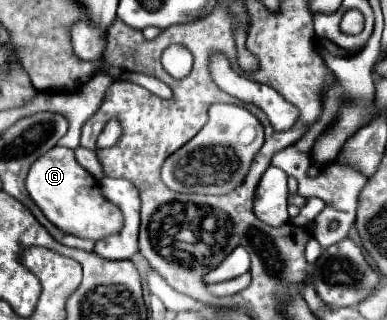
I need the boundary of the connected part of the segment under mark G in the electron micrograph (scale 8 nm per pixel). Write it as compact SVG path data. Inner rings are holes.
M55 145L51 151L41 155L29 169L27 191L43 215L61 231L67 231L77 237L89 237L99 241L121 229L121 213L99 193L99 181L85 171L73 155L73 149Z

